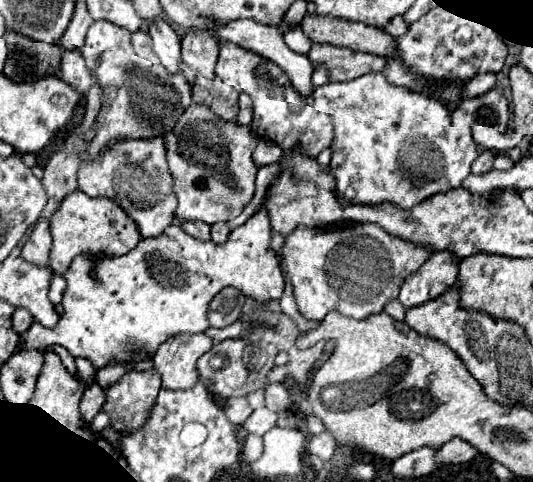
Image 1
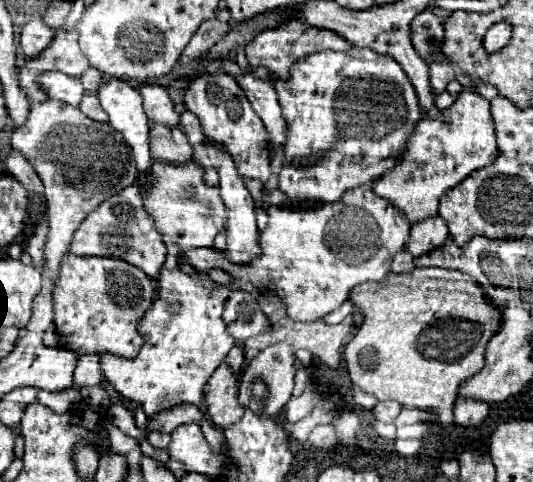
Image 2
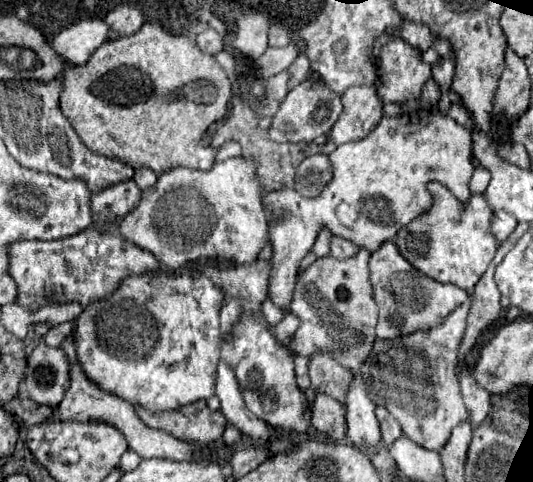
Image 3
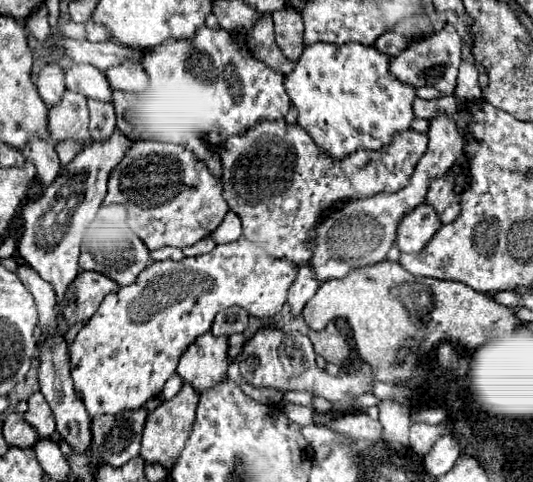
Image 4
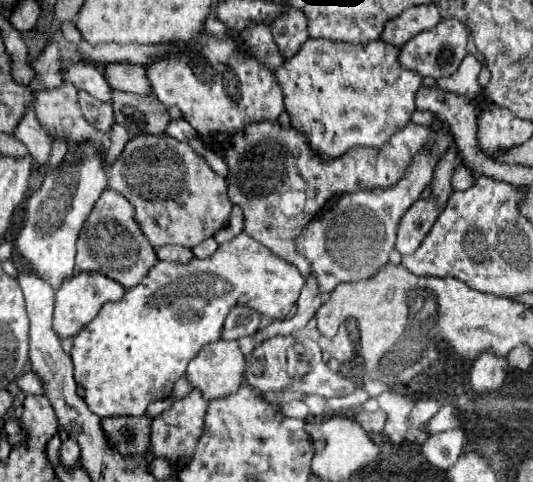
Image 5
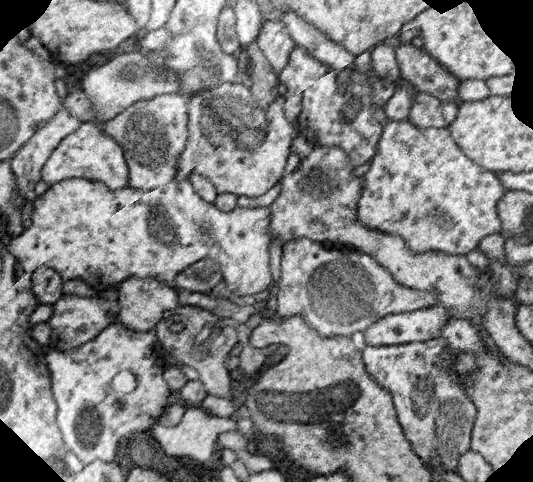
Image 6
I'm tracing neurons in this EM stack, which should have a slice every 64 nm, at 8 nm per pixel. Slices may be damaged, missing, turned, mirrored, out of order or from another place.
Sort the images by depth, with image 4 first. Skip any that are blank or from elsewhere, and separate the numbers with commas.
4, 5, 6, 1, 3, 2

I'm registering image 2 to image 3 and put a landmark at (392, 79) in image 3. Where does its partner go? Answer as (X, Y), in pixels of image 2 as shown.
(200, 435)

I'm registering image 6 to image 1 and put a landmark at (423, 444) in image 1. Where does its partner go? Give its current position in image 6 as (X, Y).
(333, 479)

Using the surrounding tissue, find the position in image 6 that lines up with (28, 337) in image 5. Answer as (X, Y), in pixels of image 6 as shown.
(23, 146)

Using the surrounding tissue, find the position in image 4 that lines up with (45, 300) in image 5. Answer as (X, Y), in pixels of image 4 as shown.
(51, 295)

